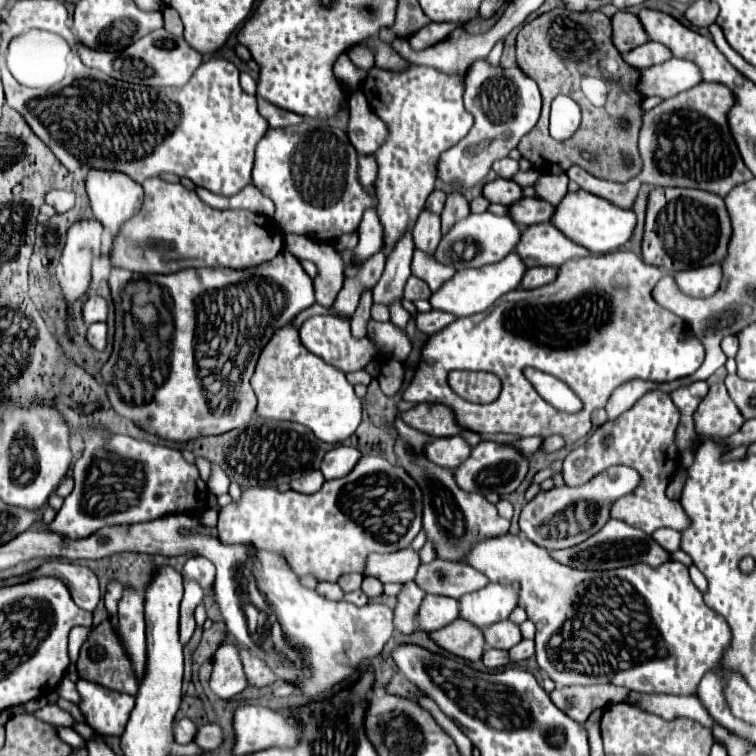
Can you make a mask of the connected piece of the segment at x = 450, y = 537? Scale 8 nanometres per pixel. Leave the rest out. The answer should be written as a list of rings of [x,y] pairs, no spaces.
[[[395,419],[395,429],[399,433],[395,453],[399,457],[399,465],[419,483],[423,489],[423,531],[427,541],[433,543],[437,559],[463,561],[463,555],[469,551],[473,541],[483,541],[489,537],[501,537],[509,531],[509,521],[497,513],[497,507],[489,503],[479,493],[465,493],[457,487],[451,469],[439,467],[431,463],[423,449],[429,437],[417,429],[411,429],[401,419]]]

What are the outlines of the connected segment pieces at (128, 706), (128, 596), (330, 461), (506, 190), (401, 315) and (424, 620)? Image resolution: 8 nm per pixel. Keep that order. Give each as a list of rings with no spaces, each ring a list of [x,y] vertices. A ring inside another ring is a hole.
[[[81,679],[77,681],[77,691],[81,695],[79,709],[87,725],[91,725],[103,737],[119,737],[125,731],[135,697],[125,693],[109,693],[109,689],[101,689],[101,685],[93,685],[91,681]]]
[[[125,589],[125,595],[119,603],[119,633],[127,643],[127,653],[141,683],[141,673],[145,673],[145,621],[141,593]]]
[[[339,445],[333,447],[323,463],[321,463],[321,473],[325,479],[339,479],[345,477],[347,473],[351,473],[351,469],[357,465],[357,461],[361,459],[361,451],[355,447],[347,447],[347,445]]]
[[[495,179],[495,181],[489,181],[483,185],[481,189],[481,195],[489,201],[489,203],[501,203],[501,205],[511,205],[515,203],[517,199],[523,197],[521,193],[521,187],[513,181],[505,181],[505,179]]]
[[[397,301],[397,303],[389,305],[389,311],[391,311],[391,321],[393,321],[393,325],[397,325],[399,329],[405,329],[405,325],[407,325],[407,321],[409,321],[411,315],[401,307],[401,303]]]
[[[427,595],[421,601],[421,609],[417,611],[417,625],[421,631],[435,631],[459,617],[459,603],[451,597],[441,595]]]

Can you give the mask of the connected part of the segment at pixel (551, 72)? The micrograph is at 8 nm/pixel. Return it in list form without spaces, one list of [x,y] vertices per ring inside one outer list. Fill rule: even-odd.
[[[557,7],[549,13],[539,15],[537,19],[529,21],[523,25],[523,29],[517,35],[517,43],[515,43],[515,55],[517,55],[517,65],[531,77],[537,81],[541,95],[543,95],[543,111],[541,111],[541,119],[537,121],[537,125],[523,137],[523,141],[519,143],[519,153],[531,161],[533,169],[537,173],[565,173],[571,165],[581,165],[585,171],[589,171],[591,175],[599,177],[599,179],[607,179],[607,181],[615,181],[615,183],[625,183],[631,177],[635,177],[641,171],[641,159],[639,159],[639,151],[637,151],[637,133],[641,129],[641,109],[639,103],[643,101],[643,97],[635,91],[637,79],[639,79],[639,71],[629,67],[623,59],[621,53],[615,49],[615,45],[611,43],[611,19],[601,13],[601,11],[593,11],[593,13],[573,13],[567,11],[565,7]],[[593,75],[593,77],[601,77],[607,85],[607,101],[603,107],[595,107],[591,105],[583,95],[581,95],[581,79]],[[557,95],[569,95],[573,101],[577,101],[577,105],[581,107],[583,119],[579,129],[575,131],[573,137],[565,139],[565,141],[555,141],[549,135],[549,107],[551,101]],[[581,151],[589,151],[591,159],[585,161],[581,157]],[[625,155],[633,159],[633,165],[625,165]]]

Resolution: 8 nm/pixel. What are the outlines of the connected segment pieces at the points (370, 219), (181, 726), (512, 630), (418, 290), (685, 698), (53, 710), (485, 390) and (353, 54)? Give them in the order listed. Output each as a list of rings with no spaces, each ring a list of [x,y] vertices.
[[[365,209],[365,217],[357,229],[359,233],[359,243],[353,249],[353,257],[357,259],[367,259],[369,255],[381,251],[383,247],[383,229],[377,219],[375,209]]]
[[[181,719],[175,723],[173,727],[173,737],[177,743],[185,745],[185,743],[191,743],[193,737],[197,735],[197,725],[191,721],[191,719]]]
[[[499,621],[493,623],[491,627],[487,627],[485,631],[485,643],[487,647],[495,647],[495,649],[505,649],[509,651],[513,645],[517,645],[521,641],[521,631],[515,623],[511,621]]]
[[[409,277],[407,285],[405,285],[405,299],[409,301],[417,301],[417,299],[429,299],[431,297],[431,291],[429,287],[425,285],[425,281],[417,279],[417,277]]]
[[[631,691],[625,703],[637,705],[649,713],[655,713],[663,719],[677,719],[677,717],[689,717],[705,727],[711,729],[713,719],[709,717],[707,709],[701,705],[701,701],[693,695],[667,695],[667,693],[637,693]]]
[[[45,705],[43,709],[39,709],[37,713],[35,713],[39,719],[43,719],[43,721],[47,721],[47,723],[53,723],[53,725],[57,725],[57,727],[73,727],[77,721],[67,713],[67,711],[63,711],[59,705]]]
[[[451,371],[449,385],[457,395],[471,403],[491,403],[501,393],[501,381],[493,373]]]
[[[353,47],[353,49],[349,49],[349,57],[355,63],[355,67],[369,69],[373,65],[373,53],[369,49],[365,49],[365,47]]]

